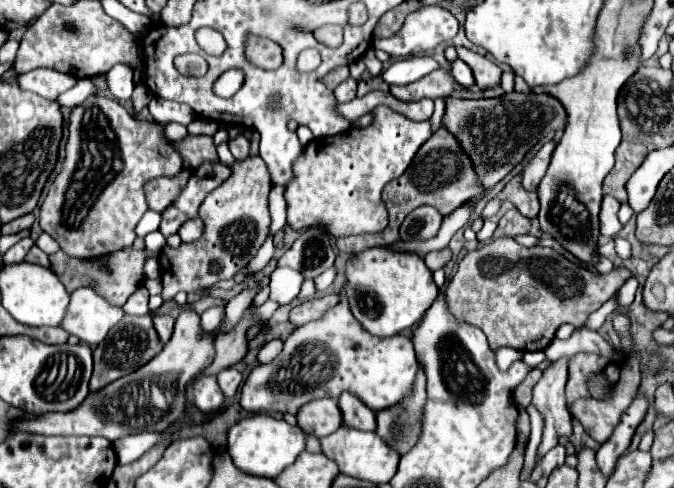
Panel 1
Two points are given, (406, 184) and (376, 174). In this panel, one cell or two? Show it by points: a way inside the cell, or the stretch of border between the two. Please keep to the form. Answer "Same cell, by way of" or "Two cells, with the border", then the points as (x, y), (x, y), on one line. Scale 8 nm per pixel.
Two cells, with the border (376, 232), (382, 232), (389, 224), (389, 214), (381, 197), (384, 186), (404, 174), (410, 167), (416, 152), (432, 136)

